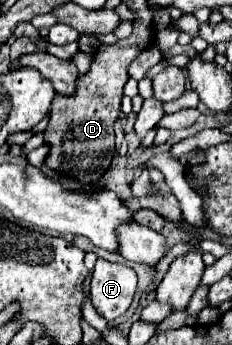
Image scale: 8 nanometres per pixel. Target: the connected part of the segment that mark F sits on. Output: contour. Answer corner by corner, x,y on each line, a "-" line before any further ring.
99,258
91,278
91,302
105,320
115,320
129,310
135,286
135,270

